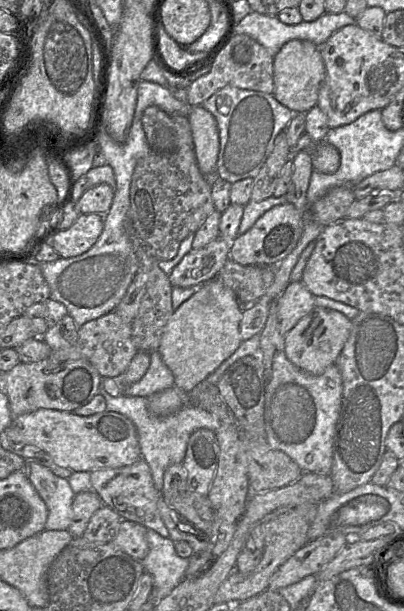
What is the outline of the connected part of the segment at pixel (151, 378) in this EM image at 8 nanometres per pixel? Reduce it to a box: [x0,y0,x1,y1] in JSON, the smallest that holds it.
[121,351,174,397]

